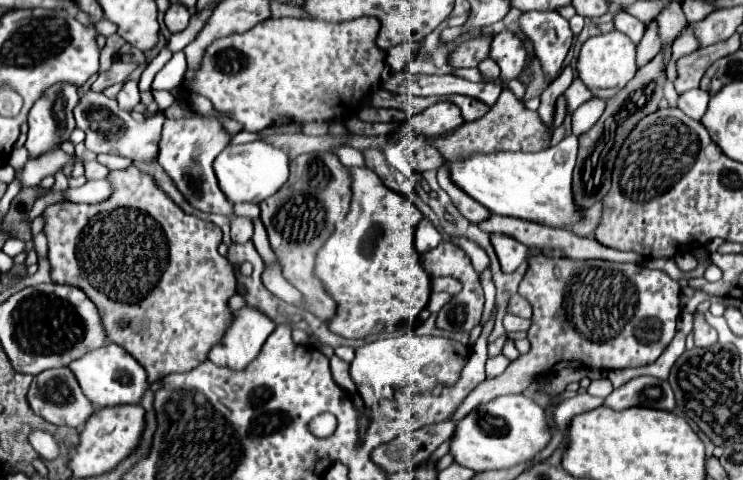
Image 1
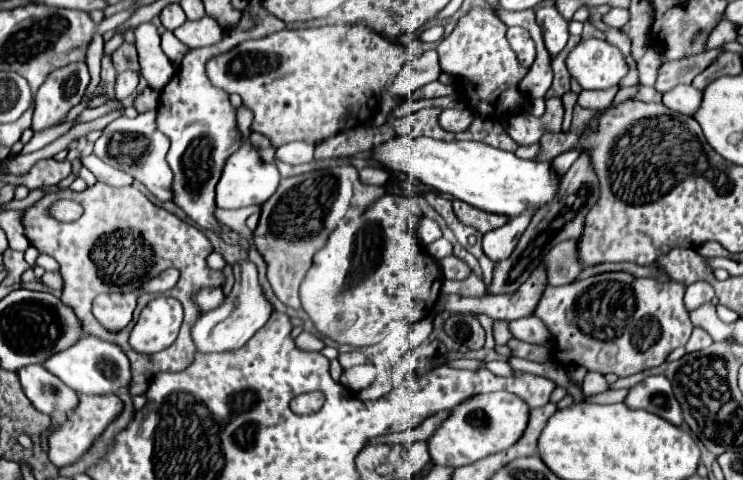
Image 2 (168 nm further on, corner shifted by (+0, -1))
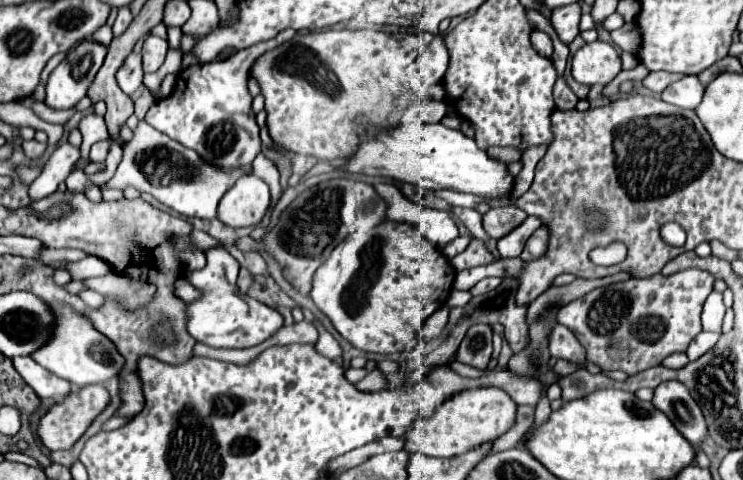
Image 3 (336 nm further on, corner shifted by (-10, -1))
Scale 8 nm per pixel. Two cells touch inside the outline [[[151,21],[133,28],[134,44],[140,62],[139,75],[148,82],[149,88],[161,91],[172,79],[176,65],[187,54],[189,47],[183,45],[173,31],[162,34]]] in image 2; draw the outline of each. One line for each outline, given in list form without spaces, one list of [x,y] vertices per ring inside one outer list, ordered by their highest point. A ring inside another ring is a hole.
[[[151,21],[133,28],[134,44],[140,62],[139,75],[148,82],[149,88],[161,91],[172,79],[176,65],[161,47],[161,34]]]
[[[166,30],[161,34],[161,47],[164,54],[170,55],[171,61],[174,64],[181,62],[184,58],[184,54],[187,54],[189,47],[183,45],[175,35],[173,31]]]

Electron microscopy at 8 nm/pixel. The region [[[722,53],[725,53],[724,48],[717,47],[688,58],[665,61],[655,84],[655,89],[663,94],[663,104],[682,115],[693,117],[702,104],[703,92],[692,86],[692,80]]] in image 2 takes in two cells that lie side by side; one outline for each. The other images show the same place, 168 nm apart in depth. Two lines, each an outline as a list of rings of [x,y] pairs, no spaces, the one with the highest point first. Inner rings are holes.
[[[717,47],[705,49],[688,58],[665,61],[658,72],[655,89],[663,94],[677,85],[692,84],[692,80],[707,69],[722,53],[725,53],[724,48]]]
[[[683,84],[663,93],[662,102],[673,111],[679,111],[682,115],[693,117],[702,104],[702,99],[703,92],[695,89],[692,84]]]

